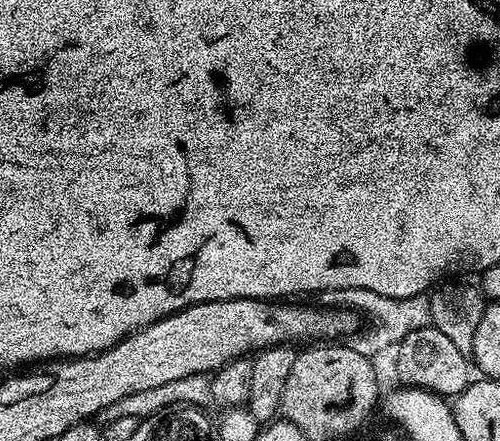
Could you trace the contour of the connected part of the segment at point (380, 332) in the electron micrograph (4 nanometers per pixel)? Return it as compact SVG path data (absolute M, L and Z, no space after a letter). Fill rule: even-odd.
M345 288L328 290L323 299L328 306L353 309L366 320L369 318L371 325L366 325L349 336L347 344L350 349L366 357L376 358L377 354L388 348L396 348L404 337L413 331L423 330L431 325L430 301L426 294L407 296L405 299L393 299L392 297L379 295L375 291L364 288Z

